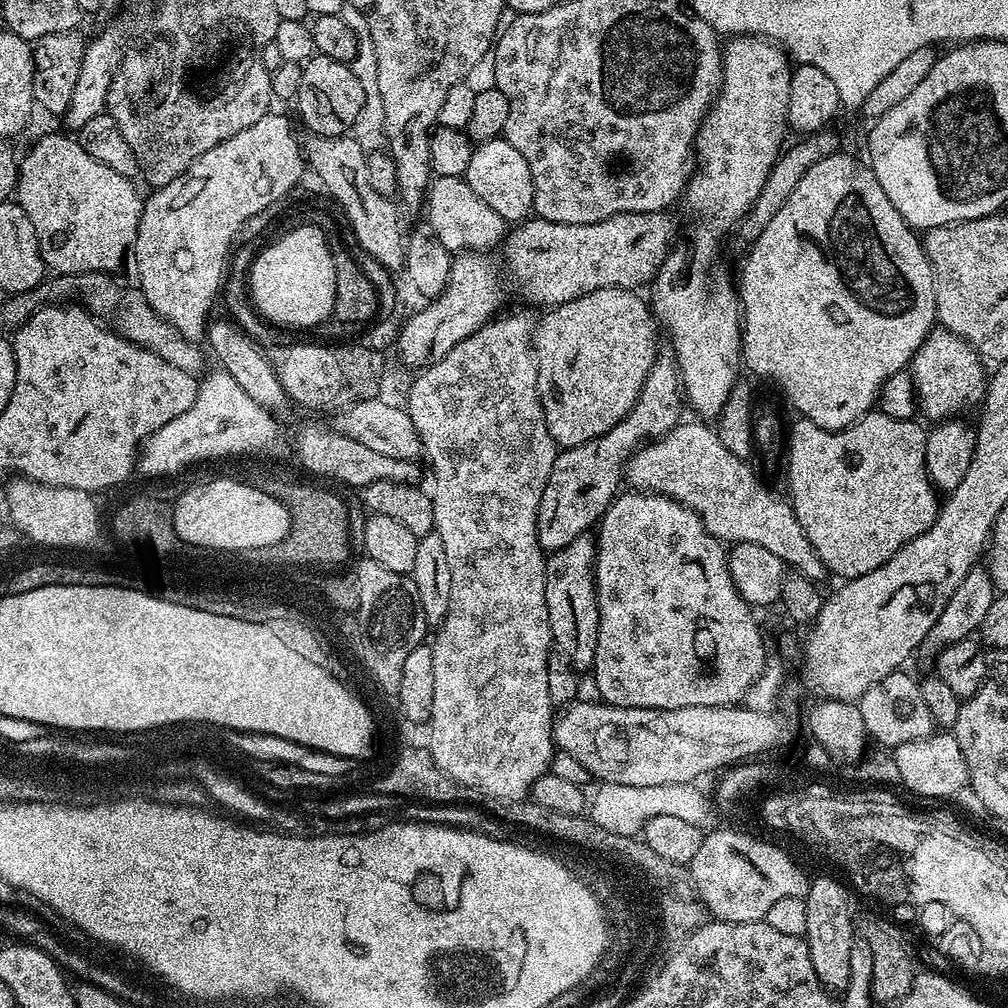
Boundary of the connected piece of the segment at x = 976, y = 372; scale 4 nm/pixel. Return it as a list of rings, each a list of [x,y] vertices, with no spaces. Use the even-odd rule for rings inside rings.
[[[939,326],[933,327],[922,346],[914,354],[910,365],[916,387],[916,403],[921,413],[939,422],[959,417],[967,408],[981,403],[986,393],[985,361],[958,334]]]

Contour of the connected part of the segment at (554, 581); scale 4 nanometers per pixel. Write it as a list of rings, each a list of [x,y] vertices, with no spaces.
[[[585,534],[574,538],[570,546],[562,546],[551,553],[544,562],[546,578],[546,614],[550,614],[550,630],[555,651],[563,656],[577,673],[587,673],[594,662],[594,654],[598,646],[598,598],[596,597],[596,541]]]

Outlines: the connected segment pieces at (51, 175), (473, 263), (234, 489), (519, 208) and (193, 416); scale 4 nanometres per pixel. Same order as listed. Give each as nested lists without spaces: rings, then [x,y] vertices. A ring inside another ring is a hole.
[[[60,132],[42,137],[29,150],[28,157],[19,161],[14,200],[22,206],[22,210],[26,210],[26,218],[30,218],[34,234],[38,234],[45,269],[61,276],[80,276],[83,272],[115,273],[124,255],[127,252],[129,255],[135,245],[144,209],[142,195],[132,183],[129,177],[118,174],[118,170],[110,170],[110,166],[102,166],[98,158],[86,154],[79,139],[72,137],[71,140]]]
[[[461,252],[453,255],[446,290],[442,290],[440,296],[429,299],[425,303],[428,305],[421,312],[414,313],[400,328],[396,348],[400,351],[400,360],[406,367],[416,368],[415,370],[428,368],[446,354],[450,354],[450,350],[454,350],[454,346],[462,342],[462,338],[468,338],[470,334],[474,334],[474,330],[487,324],[501,311],[500,303],[504,300],[504,284],[500,281],[500,272],[496,269],[495,262],[488,256],[491,255],[484,252]]]
[[[220,478],[196,484],[174,500],[173,528],[185,545],[242,551],[282,542],[291,528],[291,518],[283,500],[245,484],[240,478]]]
[[[497,138],[477,143],[463,179],[468,181],[470,190],[474,190],[474,194],[478,194],[478,198],[504,221],[523,222],[533,215],[534,182],[530,178],[530,166],[526,166],[526,158],[522,158],[508,140]]]
[[[210,372],[199,381],[194,406],[190,406],[186,414],[178,414],[178,418],[166,422],[166,426],[144,441],[138,452],[138,472],[142,475],[172,476],[199,460],[264,454],[260,452],[270,451],[279,442],[280,424],[272,417],[275,415],[250,398],[228,372]]]

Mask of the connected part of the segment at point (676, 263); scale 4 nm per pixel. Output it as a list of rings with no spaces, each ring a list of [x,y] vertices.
[[[734,36],[723,45],[724,73],[712,107],[704,116],[696,135],[694,160],[698,167],[688,178],[682,197],[684,203],[697,220],[688,232],[685,244],[677,243],[669,251],[664,264],[656,271],[651,281],[652,300],[650,307],[661,329],[668,331],[672,343],[671,355],[680,371],[682,396],[697,412],[697,417],[715,418],[719,416],[730,390],[736,385],[742,372],[742,309],[737,285],[728,281],[728,272],[716,265],[720,256],[720,235],[737,227],[748,207],[762,194],[766,178],[776,165],[785,147],[784,132],[789,131],[788,107],[790,106],[790,78],[793,65],[790,57],[779,44],[759,36]]]

